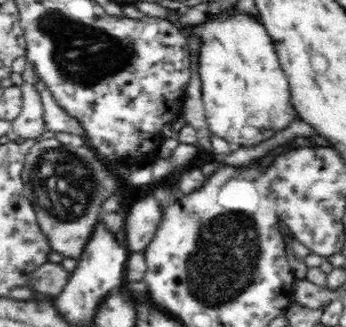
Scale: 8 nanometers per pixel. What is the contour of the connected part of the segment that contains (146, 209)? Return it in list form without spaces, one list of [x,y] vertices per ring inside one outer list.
[[[152,194],[136,199],[127,210],[124,229],[127,232],[125,244],[130,252],[143,252],[151,243],[163,211]]]

